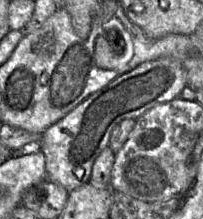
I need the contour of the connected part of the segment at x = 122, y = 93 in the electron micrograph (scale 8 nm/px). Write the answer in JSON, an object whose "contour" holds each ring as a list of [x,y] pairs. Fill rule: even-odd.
{"contour":[[[168,56],[143,62],[113,79],[49,126],[41,135],[40,150],[45,155],[47,179],[61,185],[68,192],[89,182],[93,164],[99,154],[109,146],[115,126],[125,119],[136,120],[151,108],[178,98],[186,86],[186,75],[181,61]]]}

